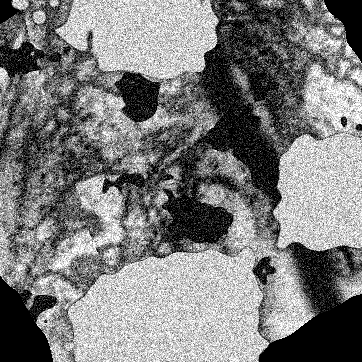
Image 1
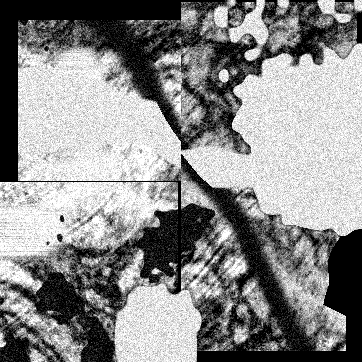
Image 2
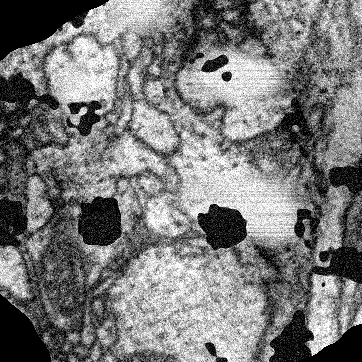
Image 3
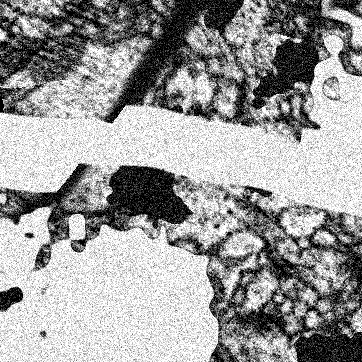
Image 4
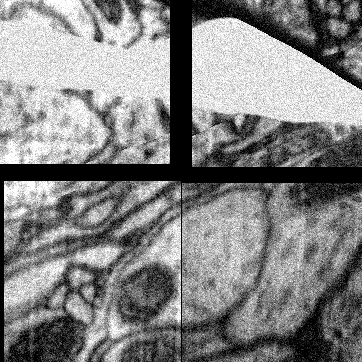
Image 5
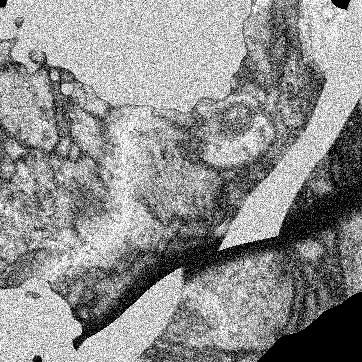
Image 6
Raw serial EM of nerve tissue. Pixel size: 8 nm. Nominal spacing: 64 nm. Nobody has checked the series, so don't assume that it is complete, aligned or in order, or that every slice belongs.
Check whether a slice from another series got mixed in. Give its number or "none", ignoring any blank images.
5

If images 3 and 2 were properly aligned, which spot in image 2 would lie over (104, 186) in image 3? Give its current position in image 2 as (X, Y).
(205, 99)

